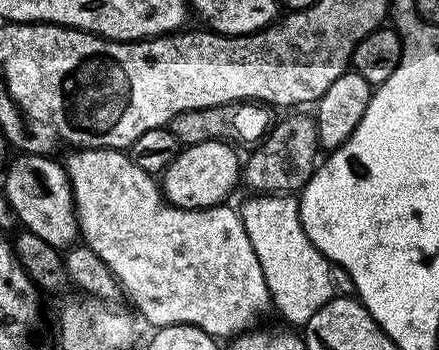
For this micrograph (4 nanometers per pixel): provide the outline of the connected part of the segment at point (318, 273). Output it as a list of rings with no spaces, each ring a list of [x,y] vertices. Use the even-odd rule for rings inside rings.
[[[257,194],[245,205],[240,205],[241,221],[247,230],[247,238],[251,238],[251,246],[255,246],[255,254],[259,258],[259,266],[263,266],[263,278],[267,282],[267,290],[272,307],[286,320],[286,325],[303,326],[328,300],[335,295],[333,289],[333,276],[329,259],[307,238],[301,225],[301,206],[298,197],[293,194],[284,196],[267,196]]]

